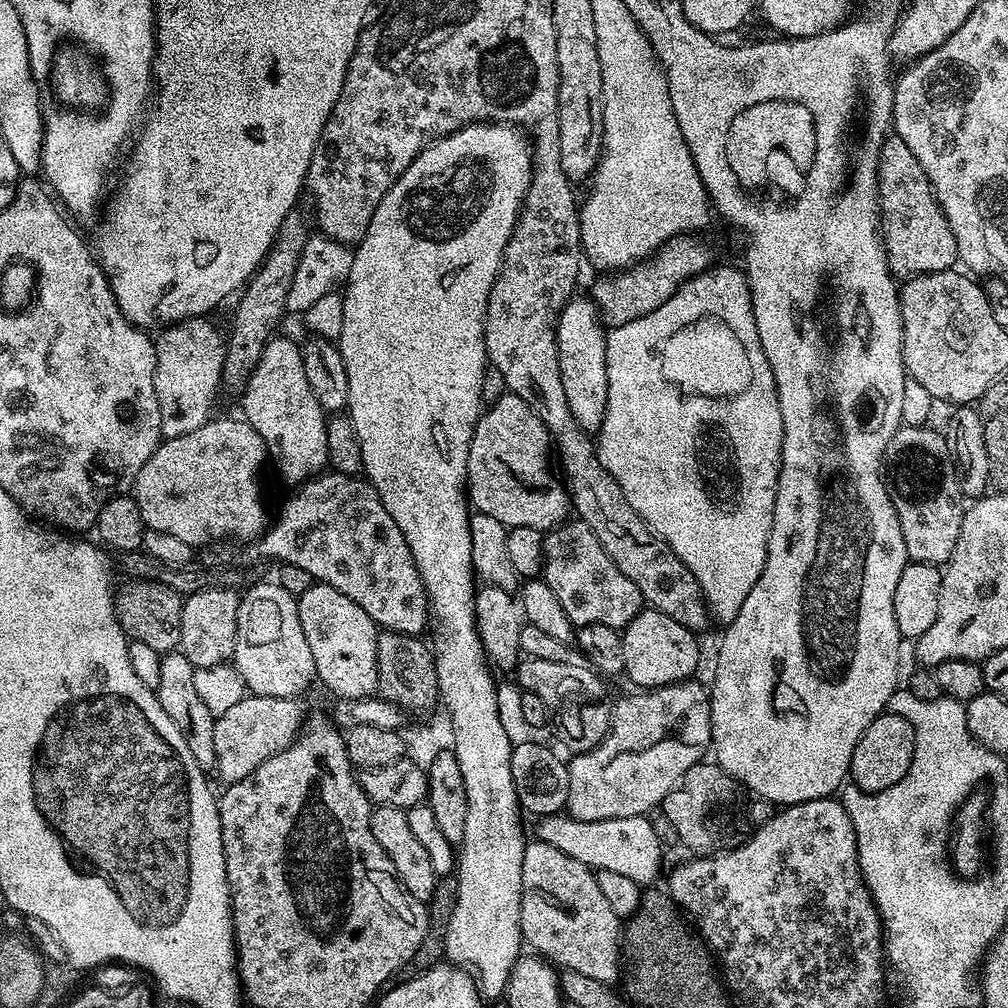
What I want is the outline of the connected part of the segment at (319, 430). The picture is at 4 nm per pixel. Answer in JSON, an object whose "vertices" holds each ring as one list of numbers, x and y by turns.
{"vertices":[[273,335,269,340,262,350,262,358,258,358,258,366,252,368,244,385,242,416,261,435,269,457,274,462,276,459,281,478,291,486,299,486,329,467,326,450,328,420,318,398,314,398,314,390,310,390,310,382,306,382,301,345,280,335]]}

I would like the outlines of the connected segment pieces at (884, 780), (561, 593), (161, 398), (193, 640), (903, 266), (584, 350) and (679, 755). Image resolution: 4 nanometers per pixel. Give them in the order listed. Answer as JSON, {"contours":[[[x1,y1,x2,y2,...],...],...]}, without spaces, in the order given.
{"contours":[[[888,710,874,718,874,722,866,726,862,738,858,738,858,746,854,746,854,754,848,767,851,783,864,792,890,790,890,786,906,778,914,758,917,739,917,729,912,727,907,715,895,716,892,710]],[[579,522,557,524,544,536,542,579,562,602,562,610,566,610,573,626,601,624,622,630,642,611,638,586,614,566,598,538,594,538,594,530]],[[205,317,177,321,161,332,154,340,154,392,162,417,160,435,167,438,193,431,209,421,216,392,222,384,226,342]],[[209,586,199,590,193,590,183,597,180,605,180,647,179,651,192,663,193,668,205,668,206,666,218,666,231,661,234,654,234,642,238,630,238,606,241,593,231,588,217,588]],[[895,134,889,135,880,151,880,215,884,252,888,256,888,267,891,268,893,276,911,278,941,272,957,263,954,230,950,230,950,222,946,222,946,214,940,209,930,178,910,150,910,146,906,146,906,142,902,142,902,138]],[[577,295,565,304,564,309,556,317,556,345,558,346,558,366,562,374,562,390,566,390,566,402,570,402,570,414,574,414,574,422,582,426,589,434,599,433,606,414,606,398,608,397,608,379,606,378,606,328,602,317,596,310,595,303,587,295]],[[681,682,678,684,667,684,664,688,654,688,651,690,633,691,633,696,624,696,619,701,615,701,612,710,612,725,608,728,608,733,596,747,591,748,588,752,582,752,573,755,567,761,568,777,570,778,570,794,568,795,567,815,572,816,575,820,609,820,615,816,630,818,631,816,648,816,651,808,659,809,663,805,665,798,676,789,686,770,690,770,694,765,701,763,700,756,710,748,712,738,712,723,710,722,710,692,707,687,696,682]]]}

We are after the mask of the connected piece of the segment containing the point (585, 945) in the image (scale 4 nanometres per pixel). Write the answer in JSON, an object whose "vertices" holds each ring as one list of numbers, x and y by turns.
{"vertices":[[528,842,522,858,522,902,520,903,520,935,529,949,561,969,578,970,586,978,611,985,622,976,622,920,610,910,606,897,596,881,596,872,587,868,578,858,562,854,549,844]]}

